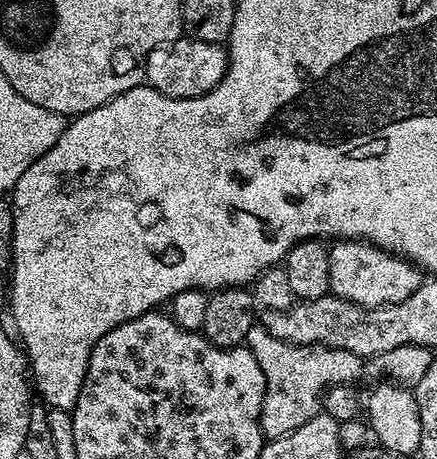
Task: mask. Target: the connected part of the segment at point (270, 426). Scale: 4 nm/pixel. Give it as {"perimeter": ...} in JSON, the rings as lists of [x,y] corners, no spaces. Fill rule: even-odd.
{"perimeter":[[[261,327],[248,331],[244,345],[252,351],[266,376],[266,394],[260,411],[262,436],[266,439],[287,437],[296,427],[318,416],[320,395],[331,385],[357,382],[358,373],[360,377],[364,369],[363,358],[352,355],[352,351],[330,349],[327,345],[289,345]]]}

